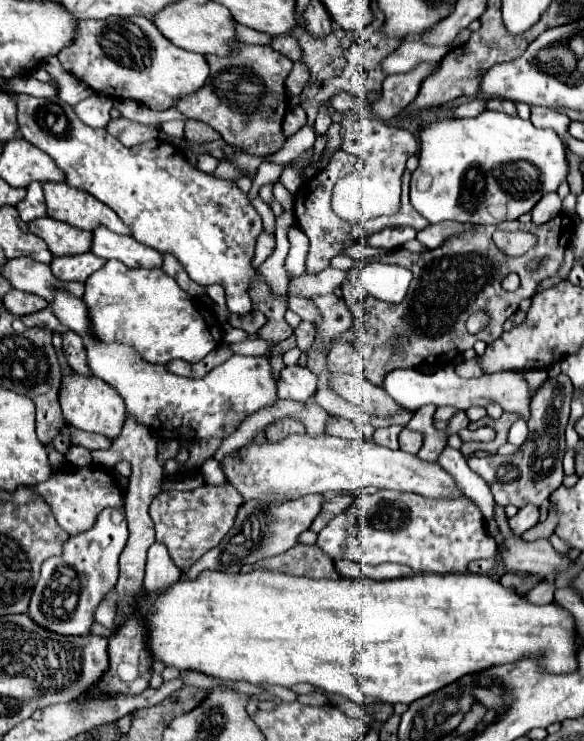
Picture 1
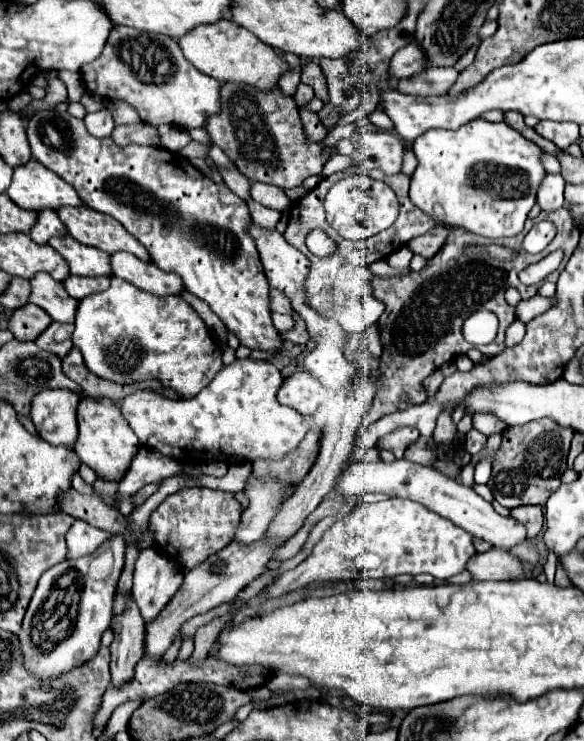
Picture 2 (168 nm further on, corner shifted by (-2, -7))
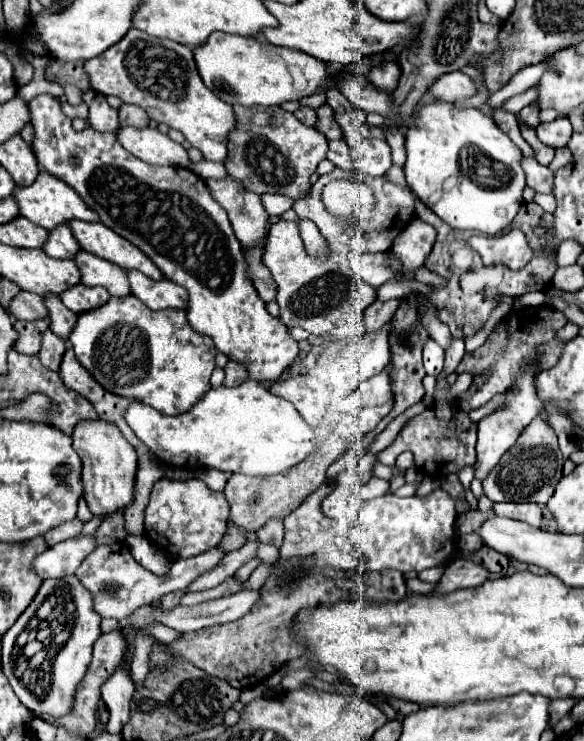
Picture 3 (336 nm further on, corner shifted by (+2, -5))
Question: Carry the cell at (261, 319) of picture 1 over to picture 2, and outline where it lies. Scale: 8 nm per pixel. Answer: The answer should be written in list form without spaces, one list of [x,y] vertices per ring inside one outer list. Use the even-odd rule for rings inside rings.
[[[294,313],[293,319],[295,321],[294,329],[281,333],[280,336],[282,340],[288,340],[298,345],[305,345],[310,339],[305,322],[297,313]]]

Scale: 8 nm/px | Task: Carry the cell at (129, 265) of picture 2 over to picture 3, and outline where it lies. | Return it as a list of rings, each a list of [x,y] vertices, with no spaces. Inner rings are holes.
[[[124,269],[124,273],[130,281],[132,295],[138,297],[146,307],[154,311],[166,309],[166,307],[186,309],[188,293],[184,287],[176,285],[174,281],[168,281],[168,279],[154,281],[136,269]]]

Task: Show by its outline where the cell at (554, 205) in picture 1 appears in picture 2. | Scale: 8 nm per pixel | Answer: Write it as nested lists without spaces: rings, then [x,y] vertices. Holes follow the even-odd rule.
[[[548,173],[542,179],[540,191],[538,191],[538,203],[542,211],[556,211],[564,205],[564,185],[566,181],[562,179],[562,175]]]

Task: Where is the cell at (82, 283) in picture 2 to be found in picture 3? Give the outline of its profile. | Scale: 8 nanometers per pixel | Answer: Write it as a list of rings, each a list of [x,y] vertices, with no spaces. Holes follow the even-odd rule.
[[[82,283],[68,287],[60,295],[62,303],[74,313],[82,313],[86,309],[94,309],[96,305],[102,305],[104,301],[108,301],[108,297],[110,297],[110,293],[104,287],[86,287]]]

